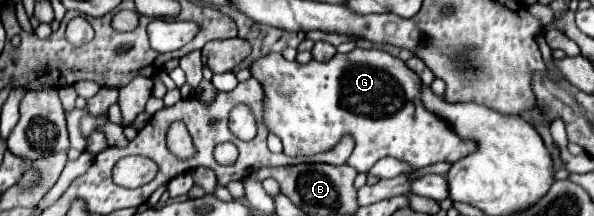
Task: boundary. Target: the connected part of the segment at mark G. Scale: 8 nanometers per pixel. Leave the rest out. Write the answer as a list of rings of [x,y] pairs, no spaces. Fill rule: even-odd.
[[[354,49],[346,55],[336,53],[330,61],[310,61],[306,65],[290,63],[280,53],[268,53],[250,65],[250,73],[264,89],[264,125],[270,133],[282,139],[284,153],[288,157],[326,153],[332,151],[342,137],[354,135],[354,151],[348,159],[348,165],[364,173],[382,157],[394,157],[410,167],[420,169],[438,161],[456,163],[456,159],[470,155],[478,147],[476,141],[462,139],[448,121],[424,107],[420,101],[420,77],[416,77],[416,73],[410,71],[402,59],[396,59],[384,51]]]

